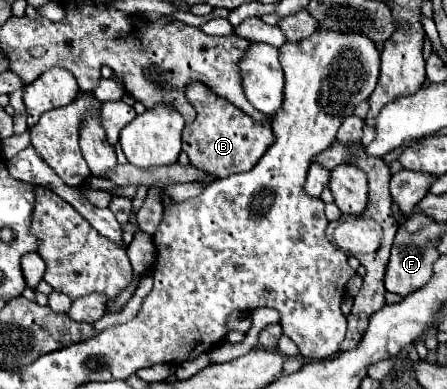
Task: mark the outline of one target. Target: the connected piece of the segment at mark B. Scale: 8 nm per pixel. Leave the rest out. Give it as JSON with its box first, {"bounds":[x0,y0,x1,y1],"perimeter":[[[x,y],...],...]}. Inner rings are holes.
{"bounds":[183,84,275,178],"perimeter":[[[189,84],[187,98],[197,110],[197,120],[193,124],[187,124],[183,130],[183,150],[197,170],[203,170],[217,178],[251,170],[265,154],[265,150],[273,144],[275,136],[269,122],[255,122],[253,118],[243,114],[243,110],[235,108],[231,102],[209,90],[205,84]]]}

